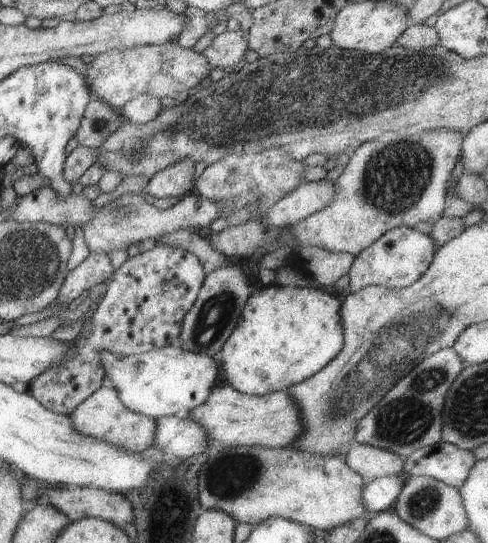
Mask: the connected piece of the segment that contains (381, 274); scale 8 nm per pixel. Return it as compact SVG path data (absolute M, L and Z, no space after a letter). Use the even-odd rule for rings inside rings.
M412 227L392 229L372 245L362 249L362 252L355 257L349 272L350 286L347 292L356 293L372 285L380 285L388 289L410 287L428 271L438 249L436 241L430 237L430 234L425 235Z

